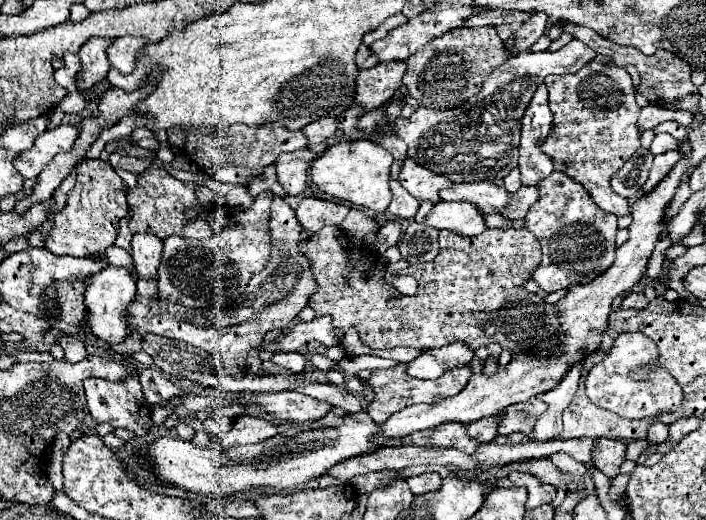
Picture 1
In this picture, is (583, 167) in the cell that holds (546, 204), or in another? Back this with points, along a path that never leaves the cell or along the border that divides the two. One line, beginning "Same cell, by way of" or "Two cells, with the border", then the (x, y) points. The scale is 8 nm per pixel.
Two cells, with the border (554, 171), (563, 172), (572, 180), (582, 184), (588, 191), (588, 194), (594, 199), (594, 202), (602, 210), (617, 216), (617, 219)

